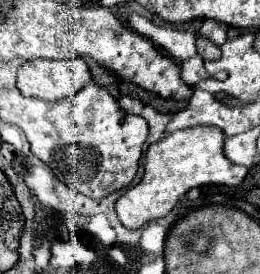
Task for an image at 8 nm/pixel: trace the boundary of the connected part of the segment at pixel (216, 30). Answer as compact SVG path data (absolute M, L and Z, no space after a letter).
M203 20L203 26L199 30L201 36L205 36L209 40L213 38L213 42L219 46L225 42L225 32L227 32L227 24L223 24L219 20Z

